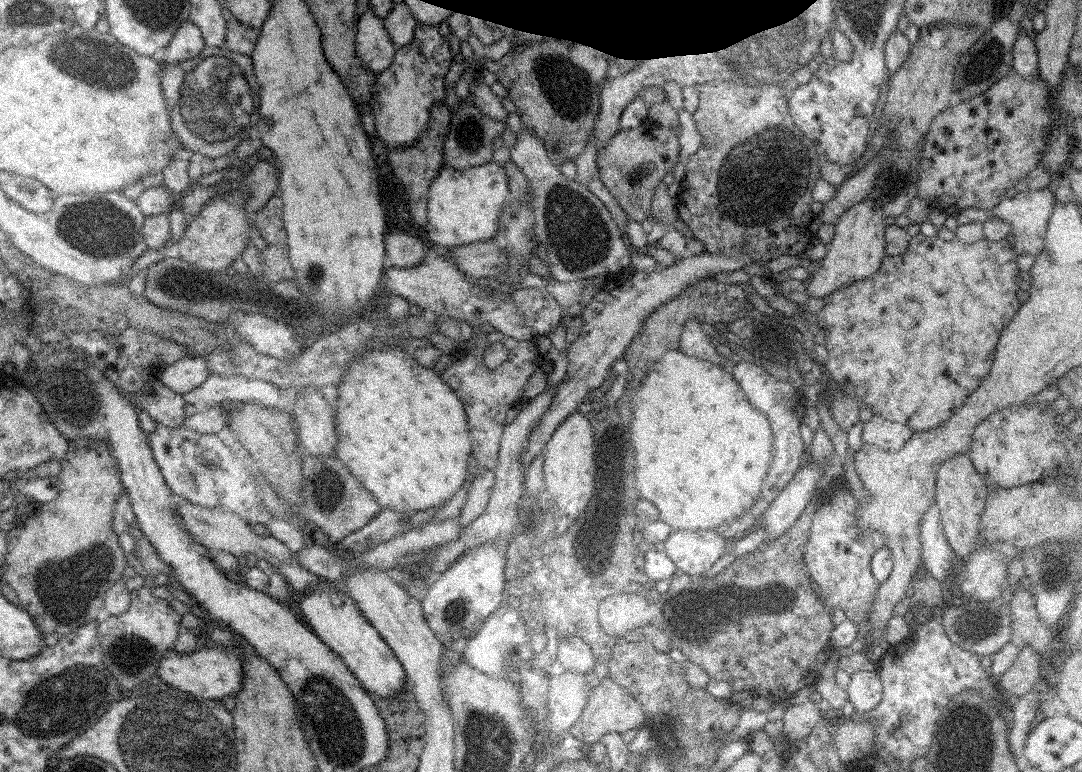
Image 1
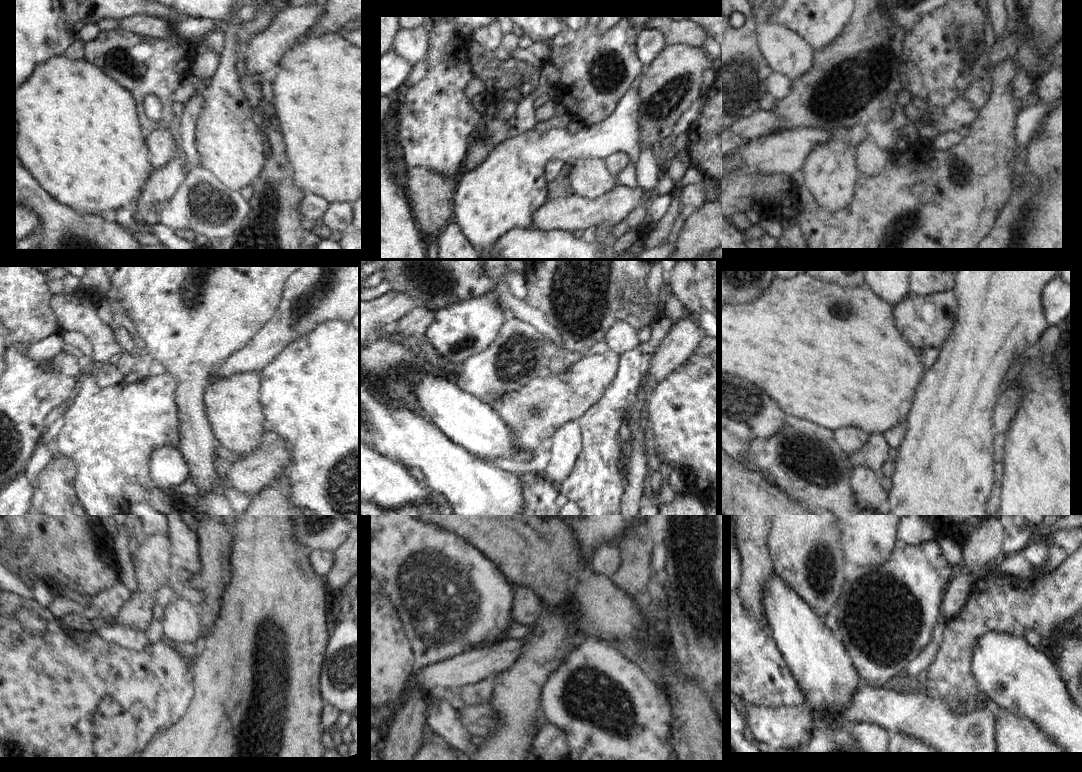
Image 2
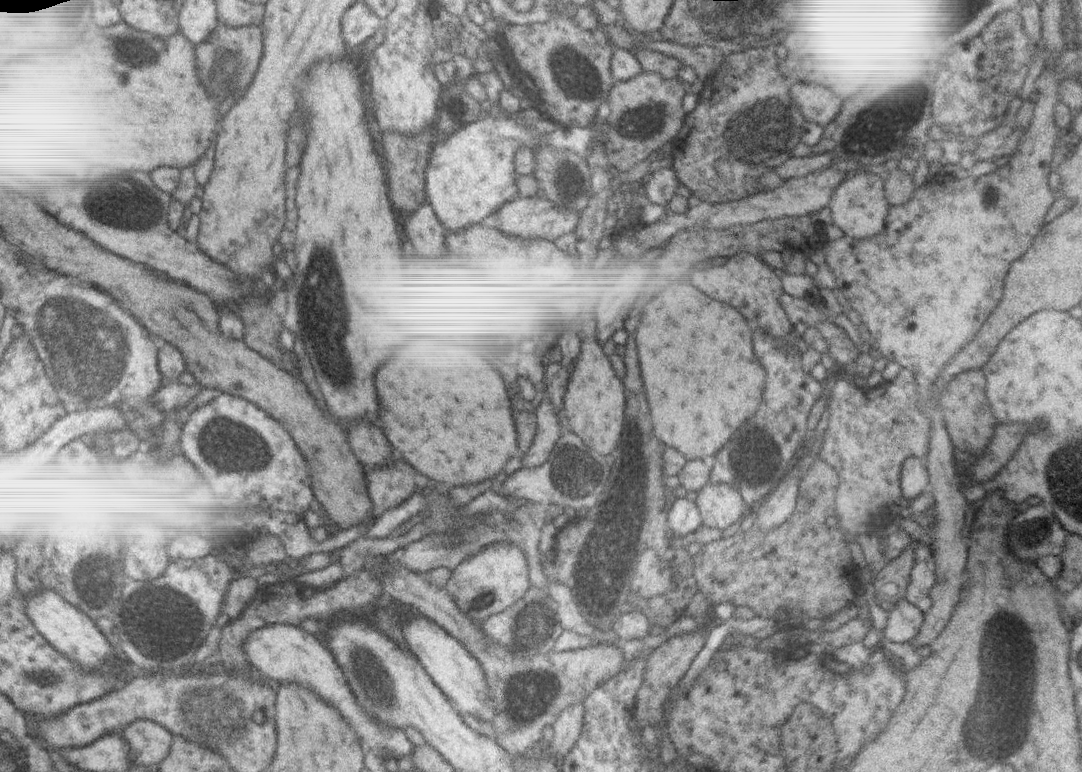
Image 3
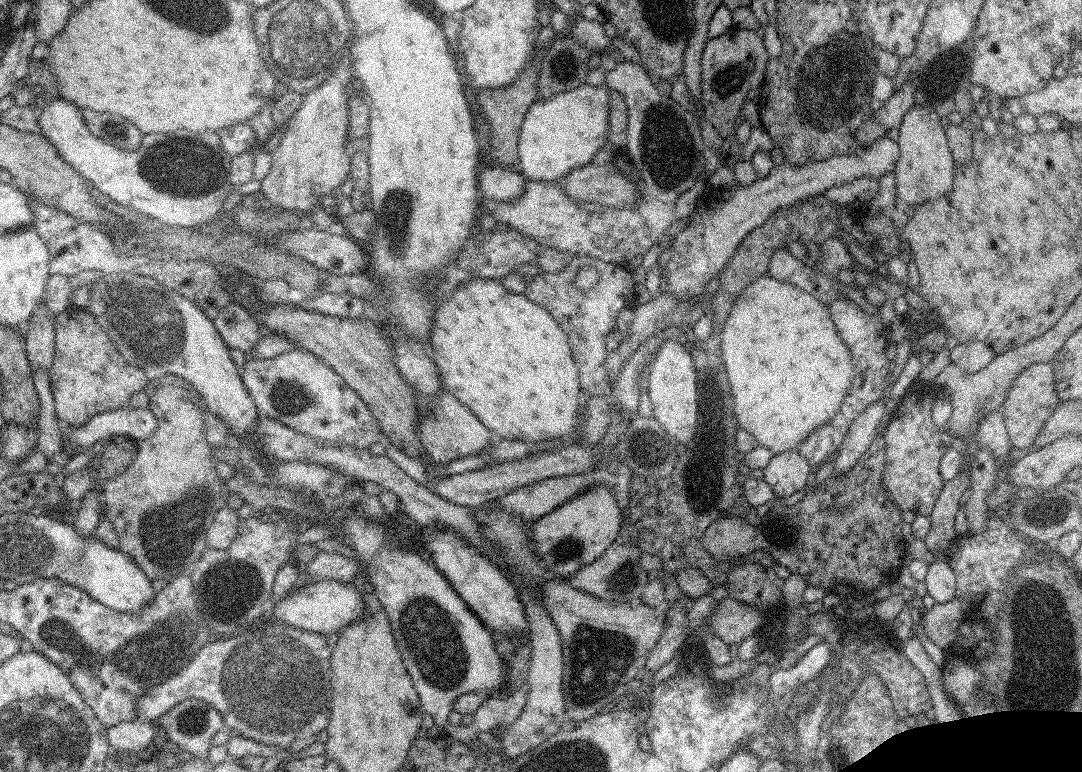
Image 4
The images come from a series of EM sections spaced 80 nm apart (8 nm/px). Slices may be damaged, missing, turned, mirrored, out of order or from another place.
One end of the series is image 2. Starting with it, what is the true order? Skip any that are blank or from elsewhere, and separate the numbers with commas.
2, 3, 4, 1

